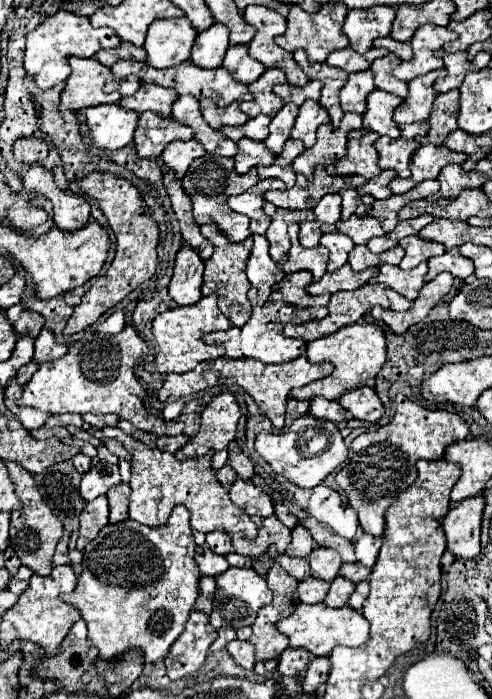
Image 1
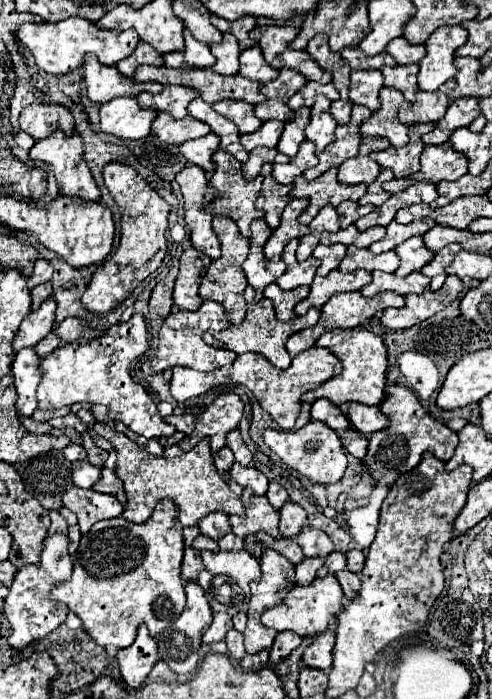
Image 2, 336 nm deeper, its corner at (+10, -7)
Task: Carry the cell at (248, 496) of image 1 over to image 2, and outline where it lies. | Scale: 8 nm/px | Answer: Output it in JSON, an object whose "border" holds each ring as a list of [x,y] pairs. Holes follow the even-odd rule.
{"border":[[[234,462],[234,466],[230,468],[230,476],[234,482],[238,482],[242,488],[252,488],[258,496],[264,496],[266,494],[266,488],[268,488],[268,478],[252,468],[252,466],[242,466],[238,462]]]}

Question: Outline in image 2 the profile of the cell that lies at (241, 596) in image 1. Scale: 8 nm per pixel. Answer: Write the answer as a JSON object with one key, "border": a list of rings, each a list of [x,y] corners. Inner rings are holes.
{"border":[[[246,550],[238,552],[202,552],[202,572],[198,574],[198,582],[204,588],[204,596],[214,612],[226,612],[234,616],[236,612],[246,612],[250,602],[250,582],[256,582],[260,578],[260,564],[254,556],[250,556]]]}

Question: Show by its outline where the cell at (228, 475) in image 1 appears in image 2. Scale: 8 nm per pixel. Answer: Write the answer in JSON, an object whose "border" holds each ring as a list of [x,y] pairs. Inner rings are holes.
{"border":[[[224,446],[222,450],[218,450],[218,452],[214,454],[214,464],[216,464],[216,468],[218,468],[220,474],[226,472],[226,470],[234,464],[234,454],[232,454],[232,450],[230,450],[228,446]]]}

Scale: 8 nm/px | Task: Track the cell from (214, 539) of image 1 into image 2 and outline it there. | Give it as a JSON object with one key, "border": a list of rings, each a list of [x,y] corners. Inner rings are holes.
{"border":[[[210,512],[198,522],[198,528],[204,536],[212,540],[220,540],[224,534],[230,532],[230,522],[228,522],[226,512]]]}

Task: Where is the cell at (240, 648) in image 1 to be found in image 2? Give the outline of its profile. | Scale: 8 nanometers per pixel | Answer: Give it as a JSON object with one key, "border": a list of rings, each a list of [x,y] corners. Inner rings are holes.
{"border":[[[230,630],[226,634],[226,644],[228,644],[228,652],[234,660],[242,660],[242,656],[246,654],[244,650],[244,636],[238,630]]]}

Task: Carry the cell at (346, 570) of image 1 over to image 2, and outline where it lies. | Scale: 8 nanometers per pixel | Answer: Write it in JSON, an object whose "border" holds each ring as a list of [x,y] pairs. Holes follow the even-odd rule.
{"border":[[[352,550],[352,552],[346,554],[346,556],[348,556],[348,566],[346,566],[346,568],[348,568],[350,572],[356,572],[356,574],[358,574],[358,572],[362,570],[362,566],[364,566],[364,558],[366,558],[364,552],[362,552],[362,550]]]}

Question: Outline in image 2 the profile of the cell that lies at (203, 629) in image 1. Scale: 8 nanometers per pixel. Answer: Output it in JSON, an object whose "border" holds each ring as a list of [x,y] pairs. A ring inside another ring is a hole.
{"border":[[[194,580],[186,582],[186,598],[188,598],[186,608],[184,608],[184,612],[180,614],[180,618],[172,626],[172,630],[176,630],[180,634],[178,636],[160,636],[160,642],[158,642],[162,660],[176,674],[188,674],[188,672],[196,670],[196,666],[198,666],[198,648],[202,644],[202,634],[206,632],[206,626],[210,626],[210,622],[212,622],[212,610],[208,606],[206,596],[204,596],[202,588],[198,586],[198,582],[194,582]]]}

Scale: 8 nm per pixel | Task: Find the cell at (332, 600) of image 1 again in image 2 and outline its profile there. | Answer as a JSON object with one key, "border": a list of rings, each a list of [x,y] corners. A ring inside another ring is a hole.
{"border":[[[334,550],[334,552],[330,552],[330,554],[326,556],[324,564],[326,564],[326,568],[328,568],[327,572],[330,572],[330,574],[336,574],[336,572],[340,572],[340,570],[346,568],[346,554]]]}

